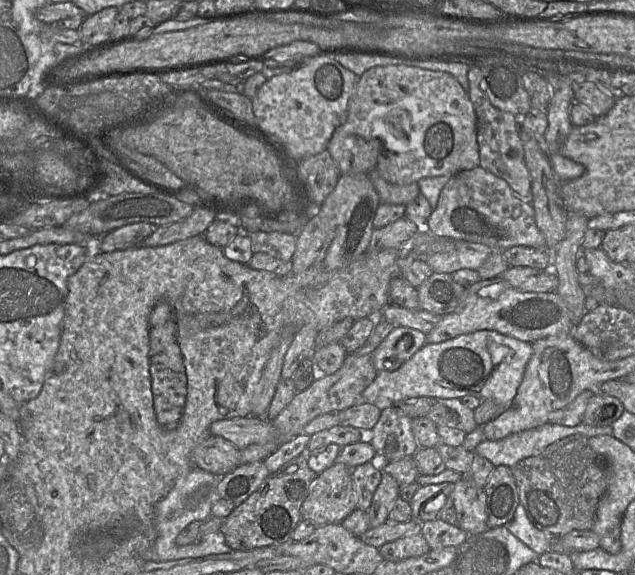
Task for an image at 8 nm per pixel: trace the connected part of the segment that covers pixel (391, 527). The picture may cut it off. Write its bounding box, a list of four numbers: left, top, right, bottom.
[359,519,422,549]

